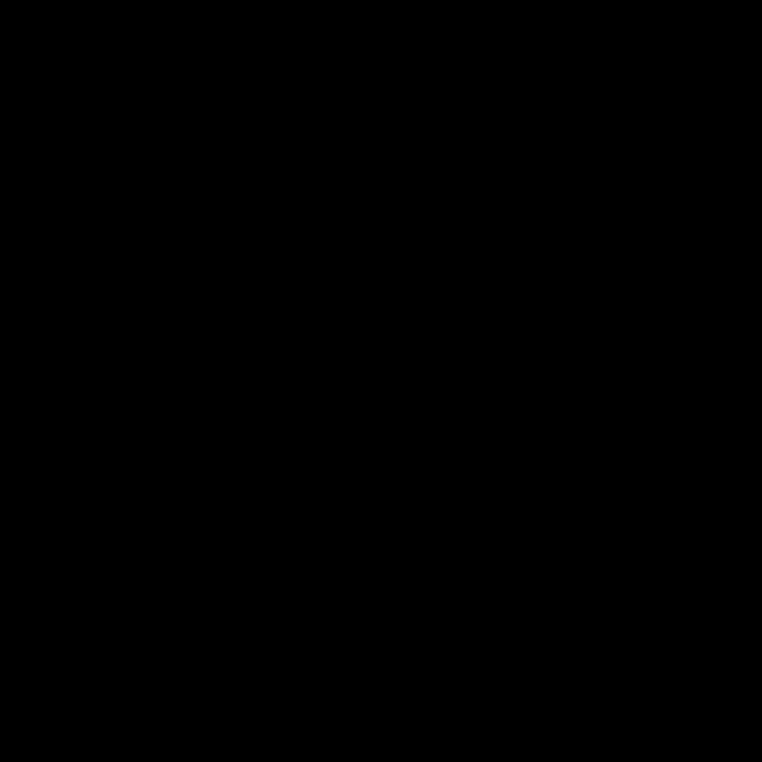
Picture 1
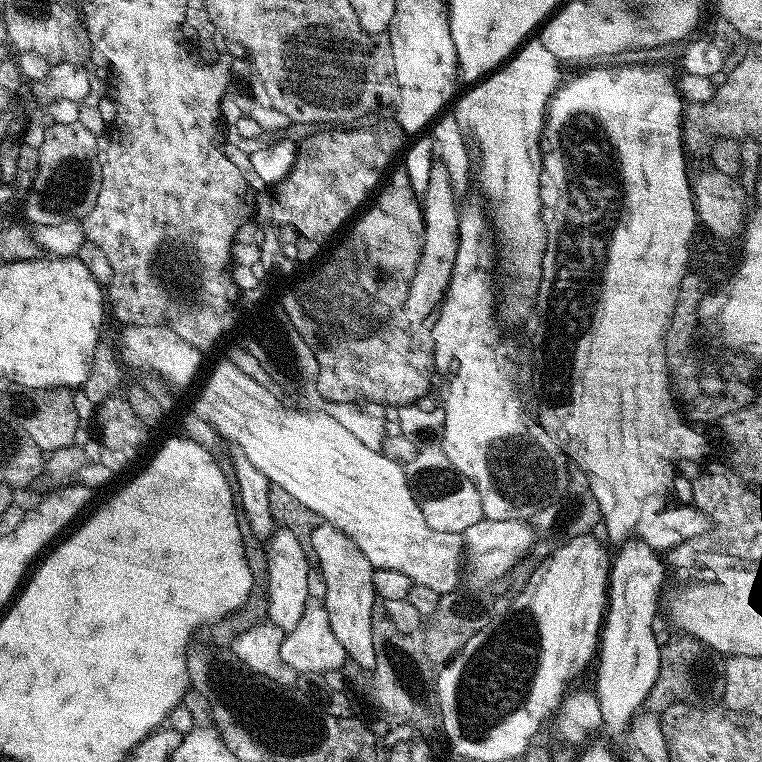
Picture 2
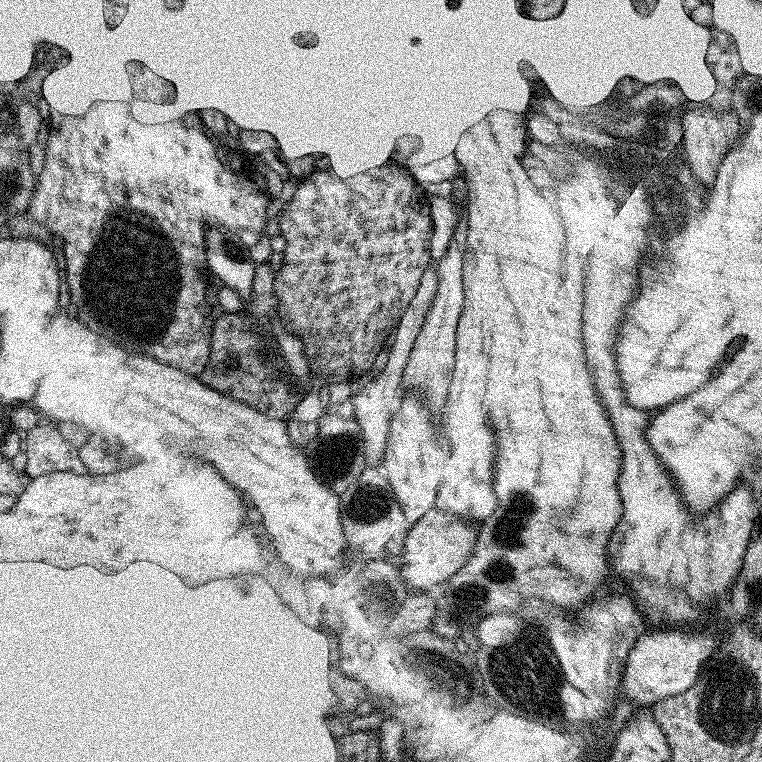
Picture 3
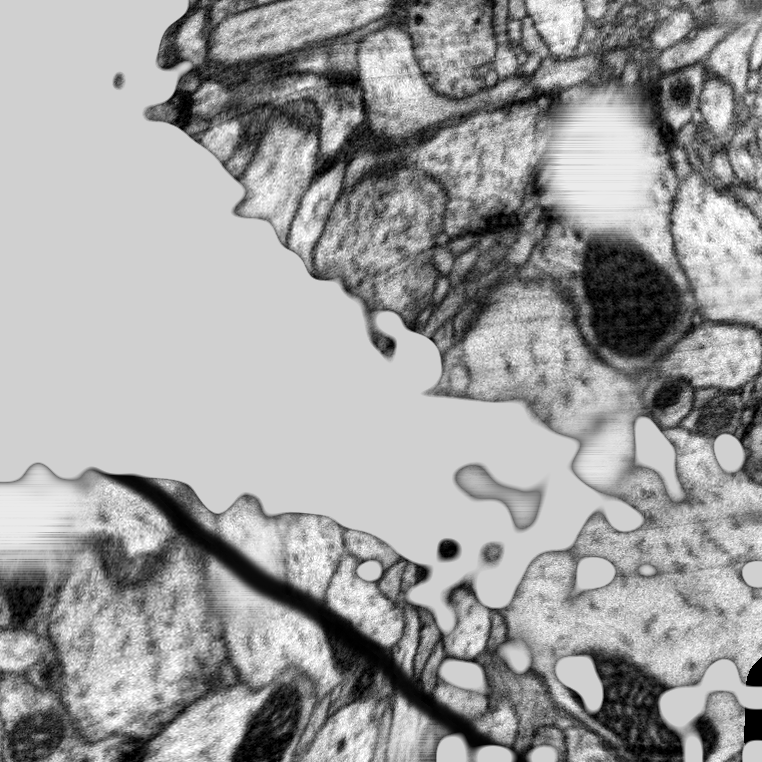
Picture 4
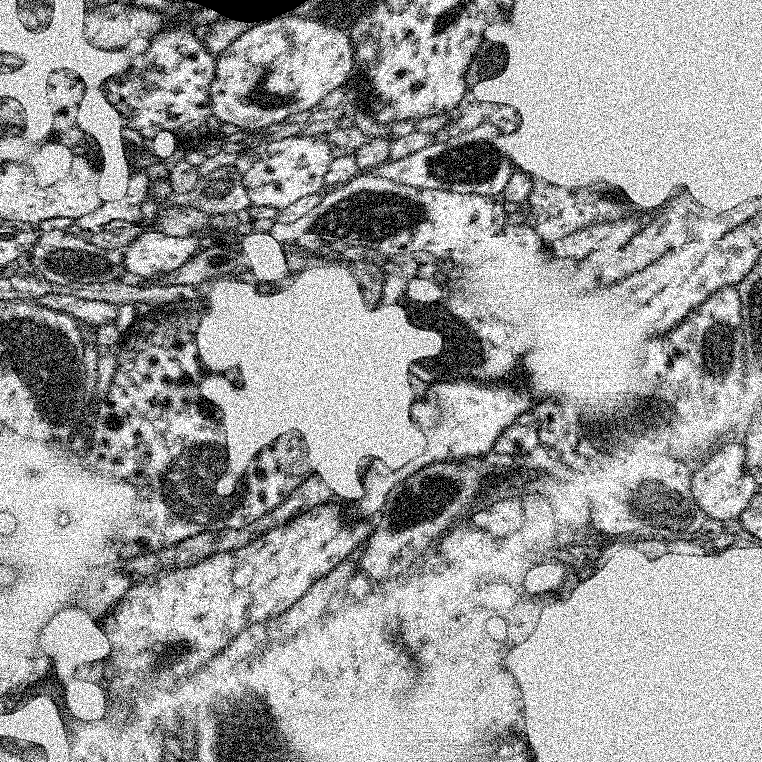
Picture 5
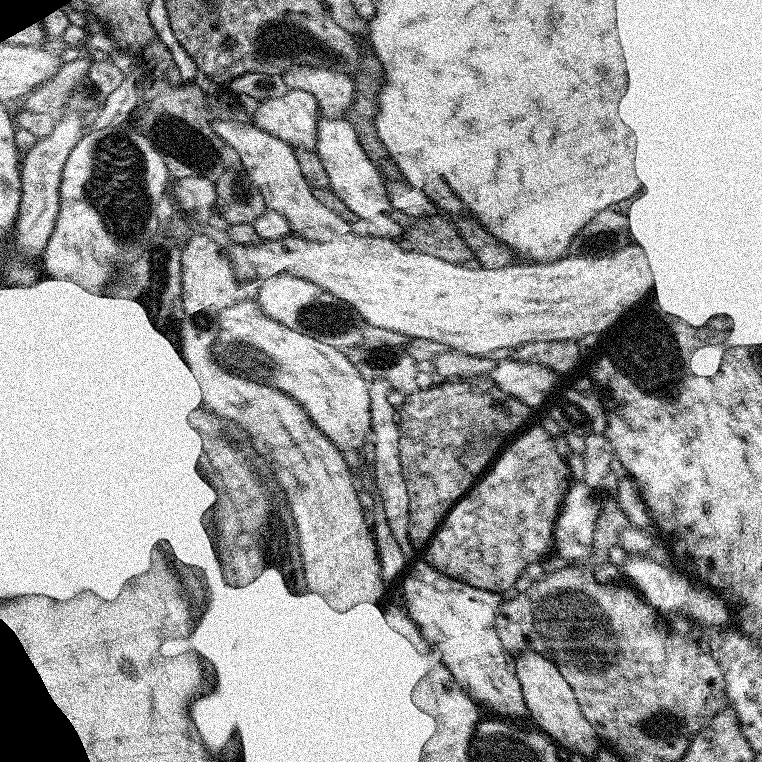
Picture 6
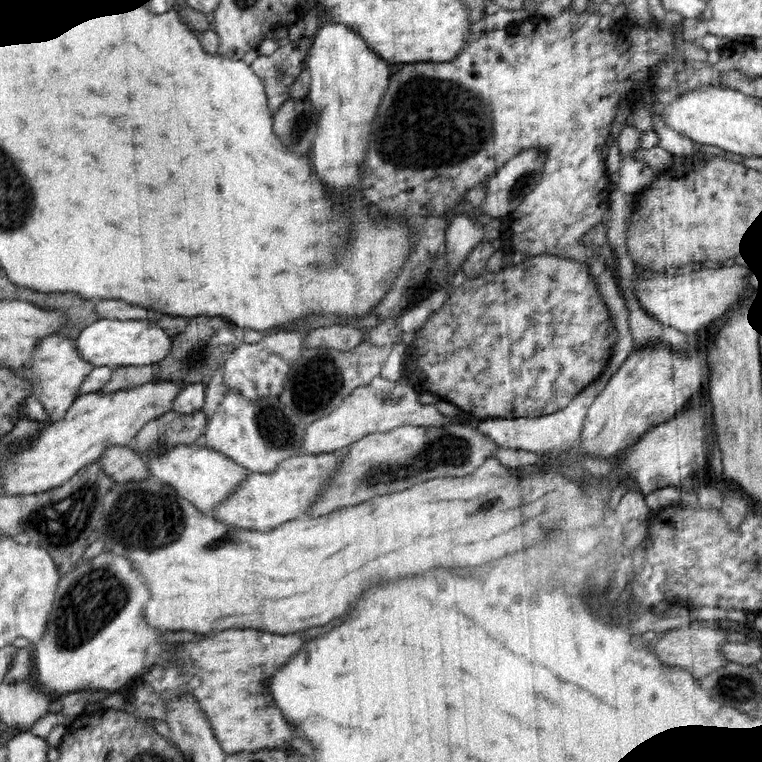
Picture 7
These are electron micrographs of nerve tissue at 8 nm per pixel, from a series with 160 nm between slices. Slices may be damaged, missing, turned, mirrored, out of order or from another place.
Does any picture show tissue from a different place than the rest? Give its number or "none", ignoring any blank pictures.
5

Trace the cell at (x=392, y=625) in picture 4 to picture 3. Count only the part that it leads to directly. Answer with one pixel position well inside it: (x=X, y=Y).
(x=439, y=544)

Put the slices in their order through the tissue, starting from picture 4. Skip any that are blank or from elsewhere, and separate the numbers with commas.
4, 7, 3, 6, 2

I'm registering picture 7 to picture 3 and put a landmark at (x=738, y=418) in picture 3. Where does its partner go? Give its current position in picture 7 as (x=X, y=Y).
(x=397, y=714)

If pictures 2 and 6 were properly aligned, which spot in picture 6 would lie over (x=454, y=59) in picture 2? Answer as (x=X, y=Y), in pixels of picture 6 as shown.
(x=452, y=669)

